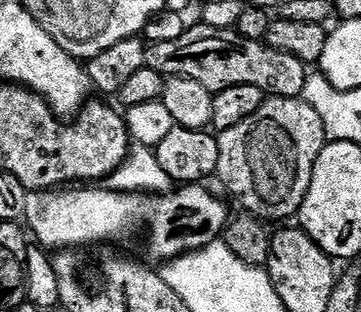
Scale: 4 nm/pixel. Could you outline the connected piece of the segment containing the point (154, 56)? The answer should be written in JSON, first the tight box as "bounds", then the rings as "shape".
{"bounds":[146,22,310,98],"shape":[[[203,22],[197,23],[197,28],[196,25],[189,26],[182,38],[148,44],[146,68],[158,70],[158,74],[166,78],[194,78],[194,82],[206,86],[206,90],[214,94],[230,86],[258,86],[269,97],[289,98],[302,96],[310,73],[301,60],[294,58],[294,54],[282,54],[282,50],[274,50],[262,40],[251,40],[231,28],[214,30]]]}

